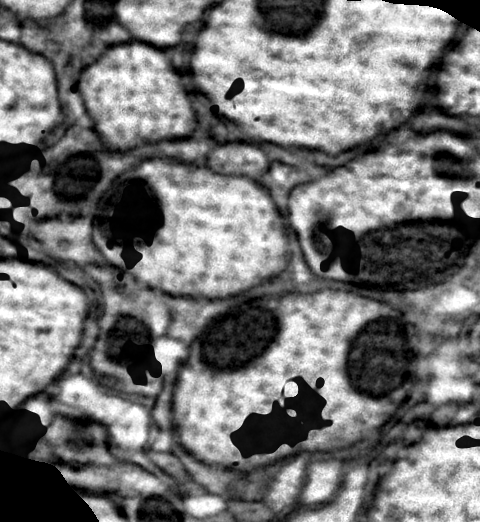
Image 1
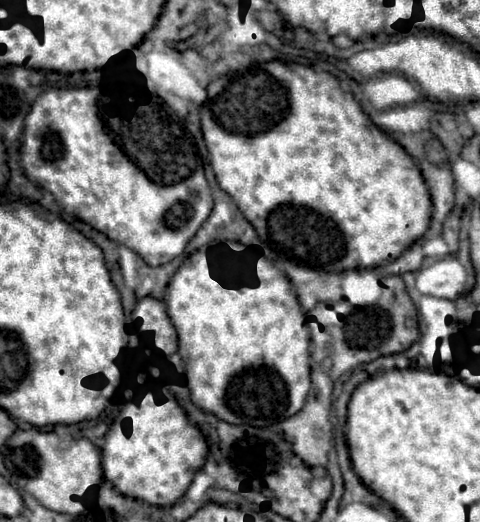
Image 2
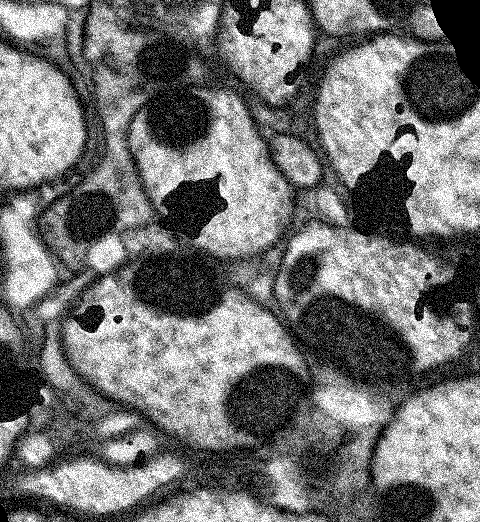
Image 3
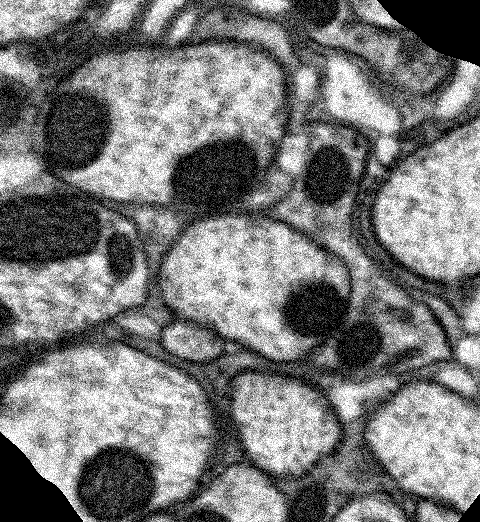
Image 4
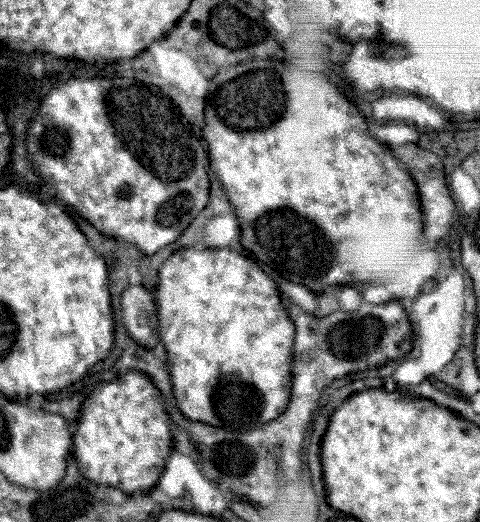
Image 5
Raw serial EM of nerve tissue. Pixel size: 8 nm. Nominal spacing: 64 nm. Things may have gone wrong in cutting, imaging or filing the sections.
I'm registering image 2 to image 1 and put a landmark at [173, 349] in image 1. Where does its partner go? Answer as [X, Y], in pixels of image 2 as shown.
[352, 285]

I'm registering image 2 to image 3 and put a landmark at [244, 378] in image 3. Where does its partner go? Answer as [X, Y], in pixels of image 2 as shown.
[262, 130]

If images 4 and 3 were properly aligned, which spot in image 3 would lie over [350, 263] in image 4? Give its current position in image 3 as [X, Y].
[122, 132]

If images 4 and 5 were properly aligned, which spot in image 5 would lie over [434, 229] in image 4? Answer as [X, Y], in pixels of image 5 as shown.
[371, 456]

